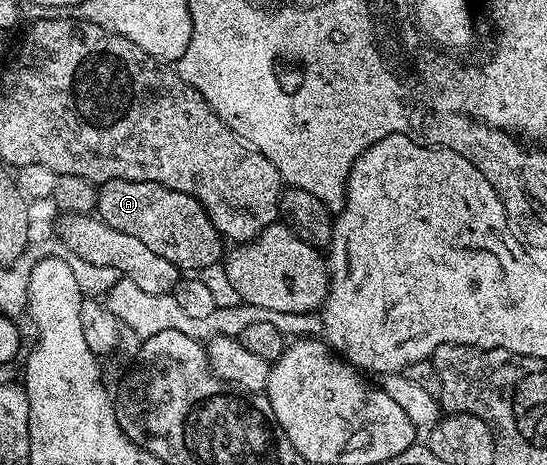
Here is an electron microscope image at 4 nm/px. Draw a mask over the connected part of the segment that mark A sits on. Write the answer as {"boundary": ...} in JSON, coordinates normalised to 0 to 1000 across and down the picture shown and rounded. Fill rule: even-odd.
{"boundary":[[[197,387],[177,406],[176,462],[196,486],[241,503],[283,546],[305,555],[333,587],[360,589],[366,576],[382,576],[408,551],[408,510],[386,477],[378,452],[349,417],[313,409],[283,391]]]}

